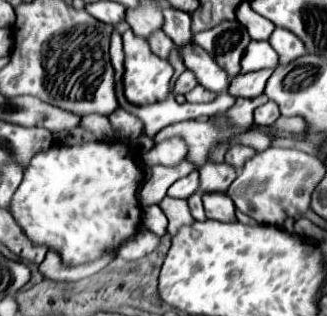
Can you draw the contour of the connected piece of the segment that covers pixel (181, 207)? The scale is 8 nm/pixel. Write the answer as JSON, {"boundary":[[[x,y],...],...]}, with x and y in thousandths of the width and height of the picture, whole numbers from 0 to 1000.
{"boundary":[[[502,620],[495,639],[483,639],[483,652],[495,658],[495,671],[514,690],[514,734],[532,747],[544,734],[550,715],[593,703],[593,690],[581,684],[581,665],[569,652],[569,633],[538,633],[520,620]]]}

